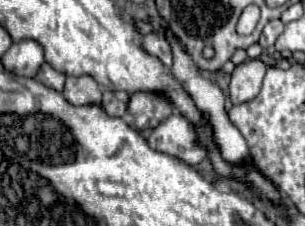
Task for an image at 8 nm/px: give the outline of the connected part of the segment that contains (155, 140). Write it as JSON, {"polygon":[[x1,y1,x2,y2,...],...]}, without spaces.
{"polygon":[[174,113,148,135,148,145,154,151,178,157,186,165,198,165,206,159,206,151,198,147,196,127,182,115]]}

